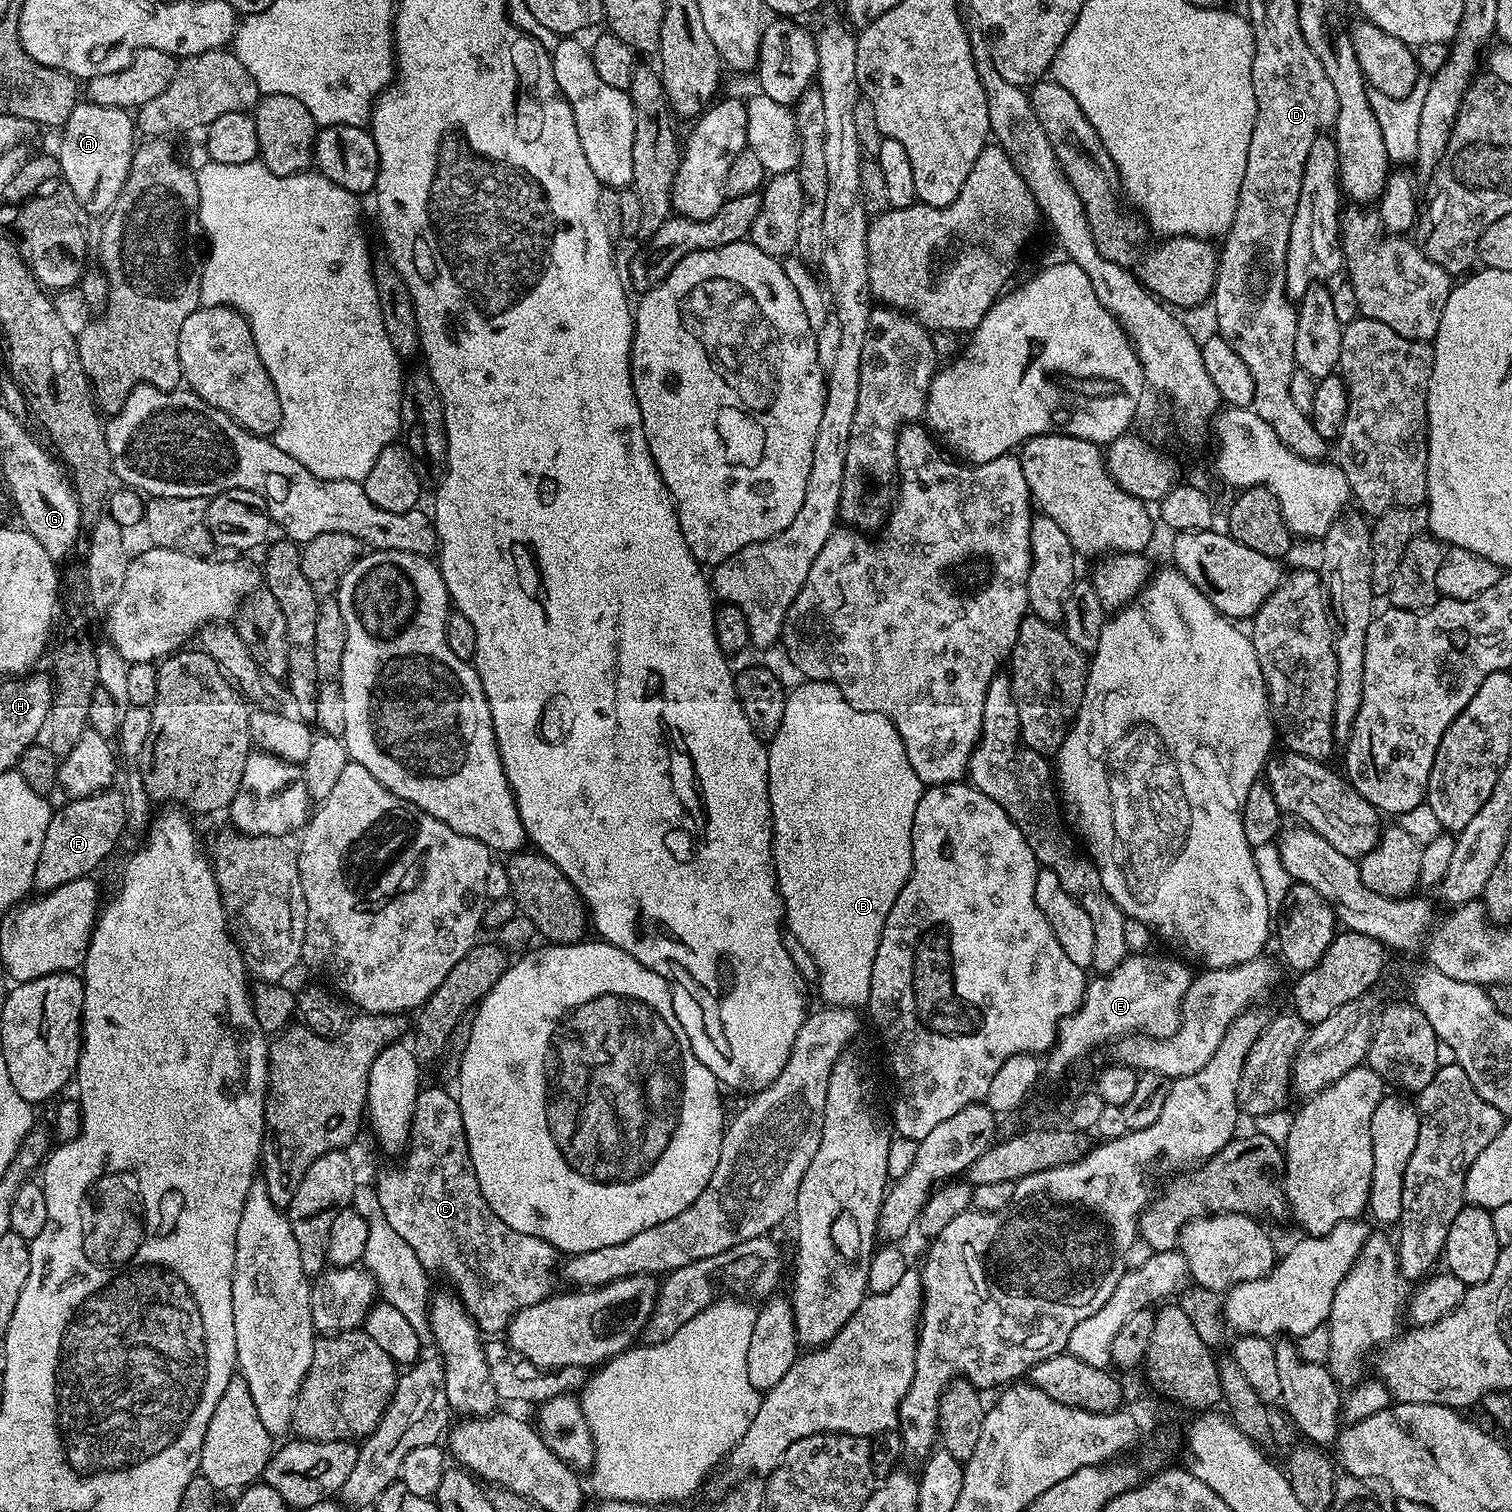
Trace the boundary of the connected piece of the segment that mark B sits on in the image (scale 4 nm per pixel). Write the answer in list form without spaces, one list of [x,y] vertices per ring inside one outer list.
[[[804,680],[796,689],[788,692],[782,726],[778,726],[778,734],[771,737],[767,749],[768,797],[772,807],[772,864],[776,868],[776,884],[780,888],[780,897],[784,903],[787,931],[792,932],[794,938],[798,938],[798,942],[806,946],[810,958],[814,958],[820,971],[818,987],[825,1005],[837,1008],[867,1005],[874,954],[882,938],[882,926],[886,926],[890,906],[894,906],[902,886],[906,886],[908,875],[912,873],[914,810],[918,810],[918,802],[924,797],[926,786],[920,781],[918,774],[914,774],[914,766],[910,766],[910,758],[906,758],[906,746],[892,719],[880,712],[859,712],[855,706],[844,701],[838,686],[829,684],[827,680]]]

